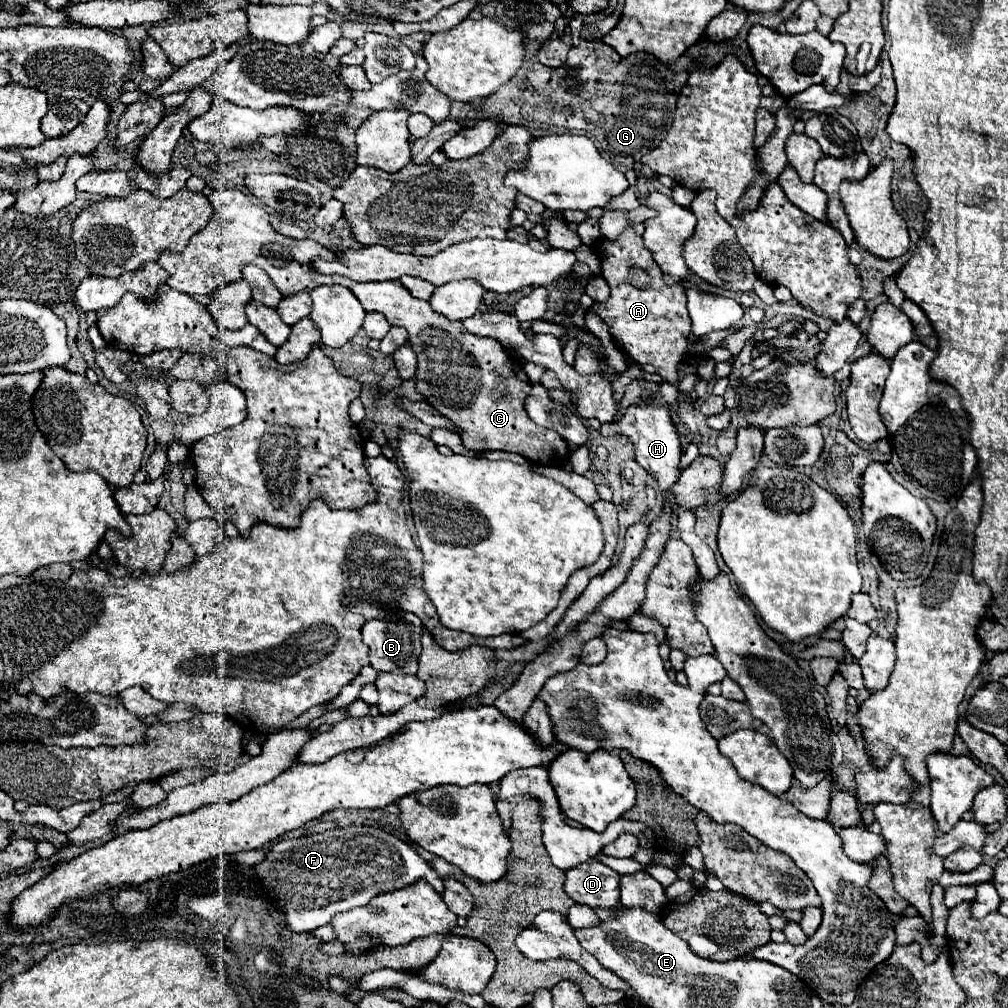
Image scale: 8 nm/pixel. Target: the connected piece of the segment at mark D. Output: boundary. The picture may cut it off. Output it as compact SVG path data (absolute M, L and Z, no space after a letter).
M589 859L575 869L569 869L565 875L565 893L575 903L609 911L620 907L621 876L597 859Z

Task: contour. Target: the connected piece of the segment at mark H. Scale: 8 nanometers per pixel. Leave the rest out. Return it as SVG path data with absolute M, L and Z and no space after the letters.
M653 395L649 397L649 401L629 405L623 419L615 423L615 425L610 425L610 423L602 424L600 433L606 437L616 434L627 435L631 439L633 447L635 447L635 461L643 469L647 469L649 473L655 475L655 481L657 481L661 493L665 495L665 491L669 487L673 487L673 483L677 481L677 475L679 475L679 459L681 459L679 437L677 437L677 431L675 431L675 427L671 423L669 409L663 407Z

